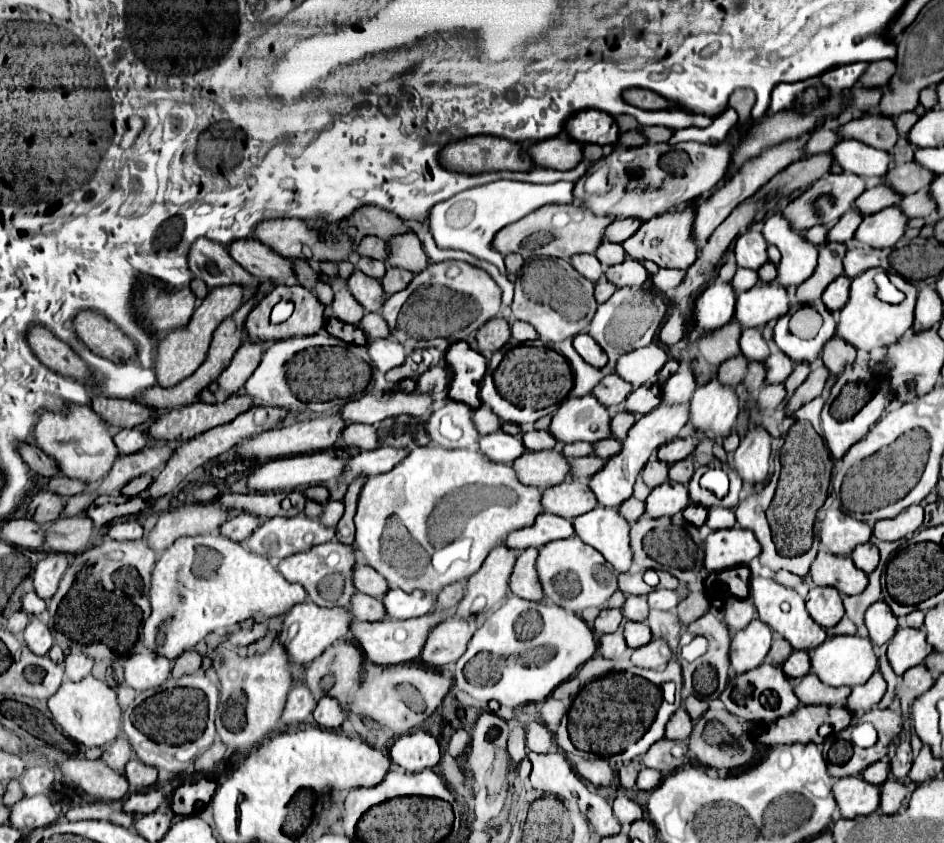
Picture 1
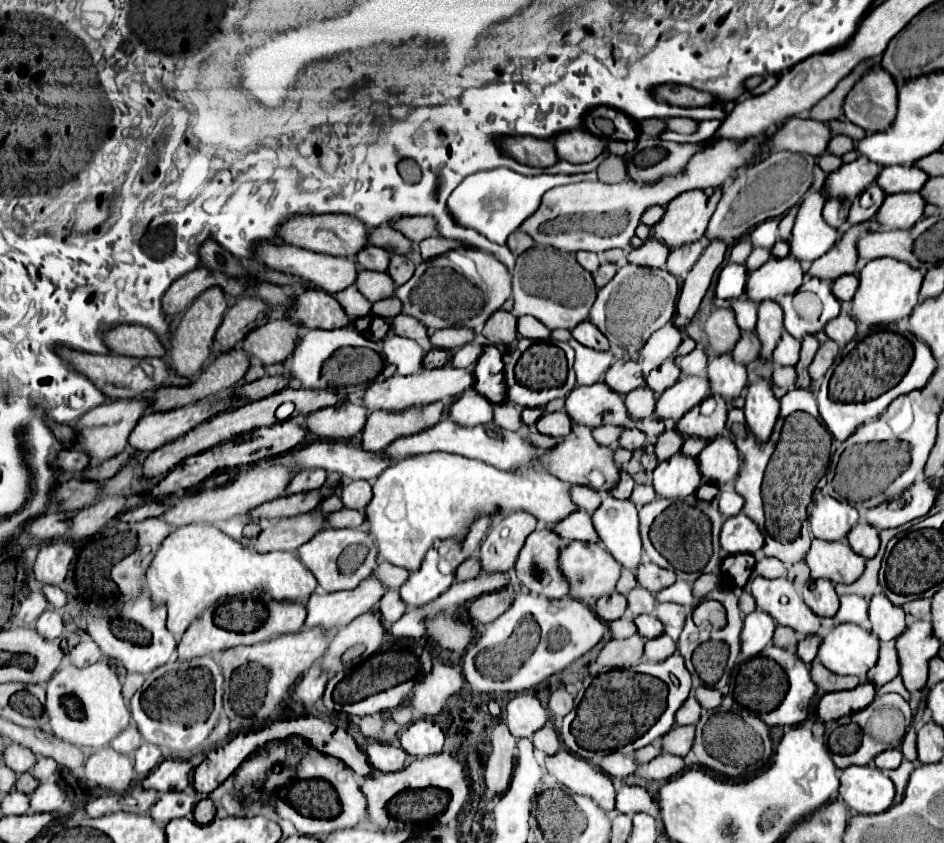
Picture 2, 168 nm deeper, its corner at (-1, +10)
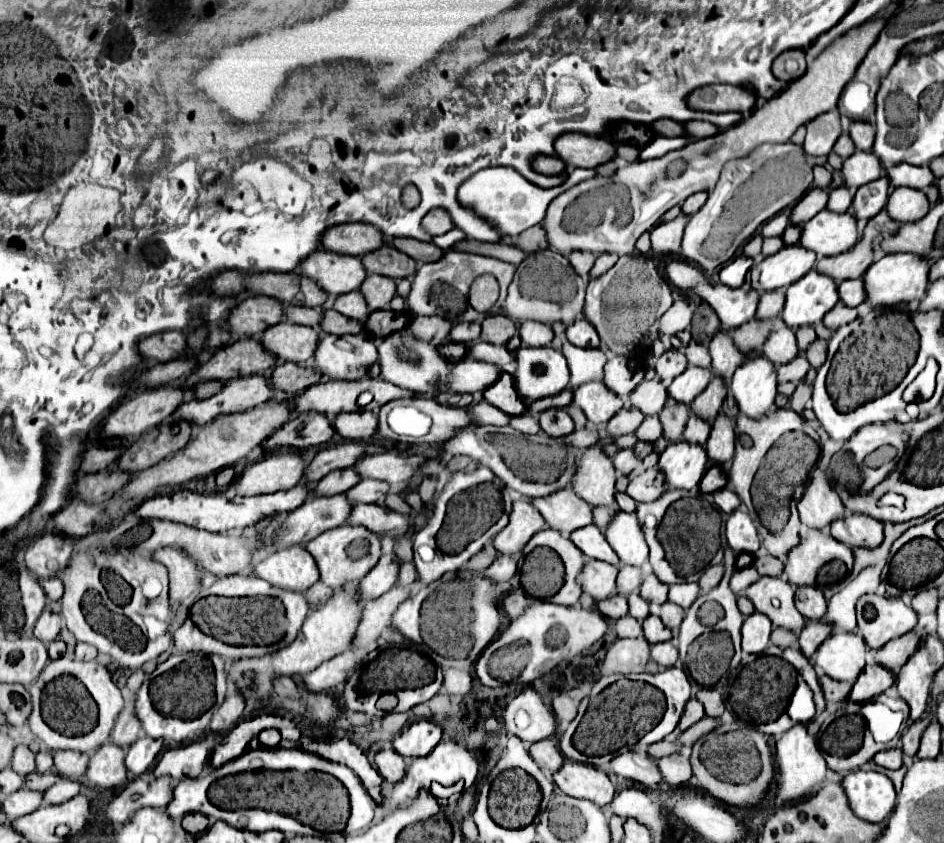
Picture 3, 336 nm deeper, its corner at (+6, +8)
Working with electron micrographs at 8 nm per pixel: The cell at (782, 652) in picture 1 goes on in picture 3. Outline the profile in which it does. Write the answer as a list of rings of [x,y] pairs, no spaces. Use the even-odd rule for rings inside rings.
[[[774,629],[772,637],[770,637],[770,643],[778,645],[778,647],[796,647],[798,639],[796,639],[796,635],[792,635],[786,629]]]

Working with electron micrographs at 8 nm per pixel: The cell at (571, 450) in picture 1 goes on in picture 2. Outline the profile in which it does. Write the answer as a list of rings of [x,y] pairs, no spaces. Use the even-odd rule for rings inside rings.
[[[601,425],[593,429],[593,437],[599,445],[607,445],[607,447],[615,447],[619,443],[619,433],[623,431],[623,427],[617,425]]]

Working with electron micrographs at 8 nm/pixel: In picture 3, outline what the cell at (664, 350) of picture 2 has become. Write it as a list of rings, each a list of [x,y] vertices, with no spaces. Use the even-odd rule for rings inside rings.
[[[680,297],[674,301],[674,305],[664,313],[664,317],[660,321],[664,321],[664,325],[674,331],[674,335],[678,331],[684,331],[688,325],[690,325],[690,319],[692,319],[692,311],[688,307],[688,303]]]

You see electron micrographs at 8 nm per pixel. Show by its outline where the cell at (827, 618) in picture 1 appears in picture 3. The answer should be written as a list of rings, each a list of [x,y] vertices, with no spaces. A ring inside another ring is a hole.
[[[798,587],[796,589],[796,609],[808,621],[820,621],[826,613],[826,599],[818,587]]]

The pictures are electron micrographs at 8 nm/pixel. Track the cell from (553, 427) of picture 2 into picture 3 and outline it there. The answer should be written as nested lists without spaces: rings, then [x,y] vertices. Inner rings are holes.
[[[548,409],[540,415],[540,427],[546,435],[564,437],[574,431],[574,421],[564,409]]]

